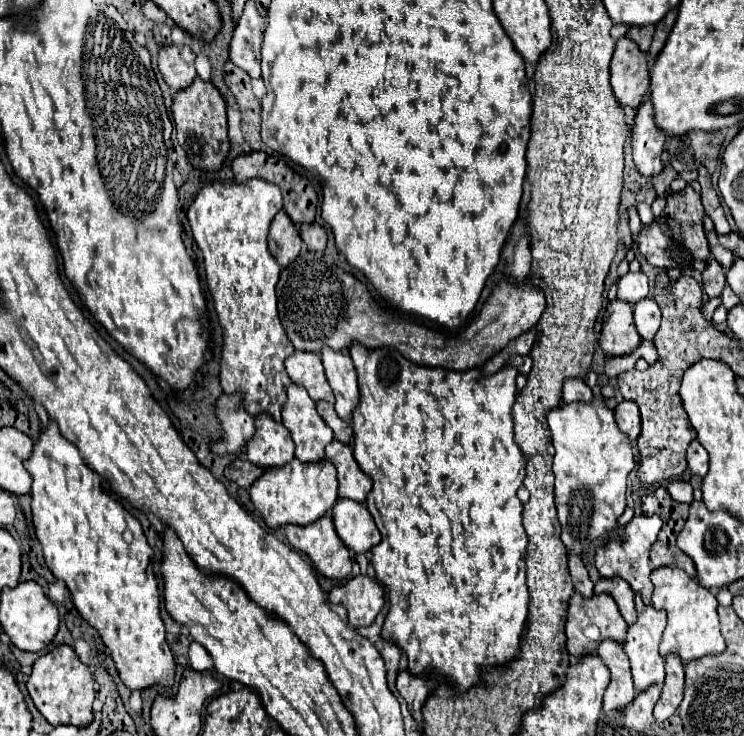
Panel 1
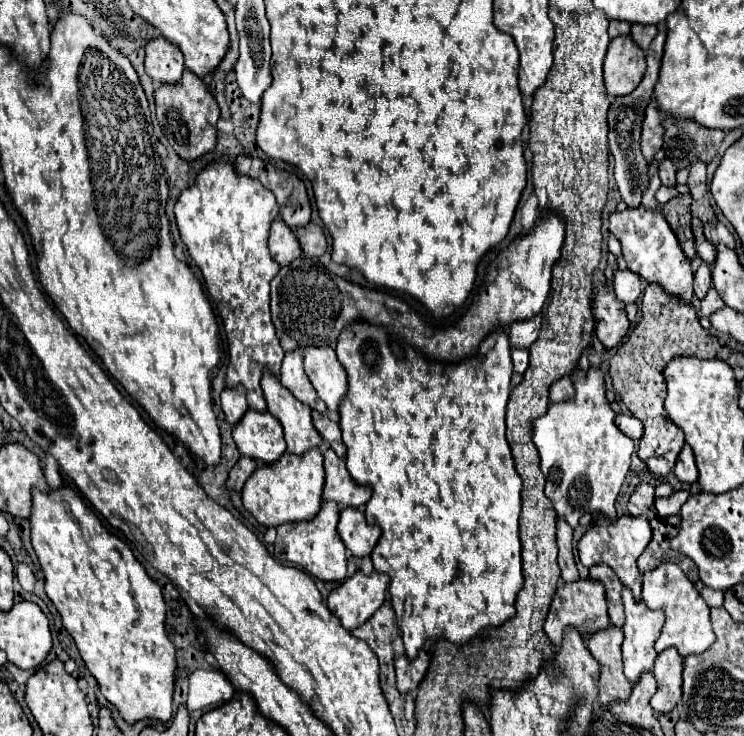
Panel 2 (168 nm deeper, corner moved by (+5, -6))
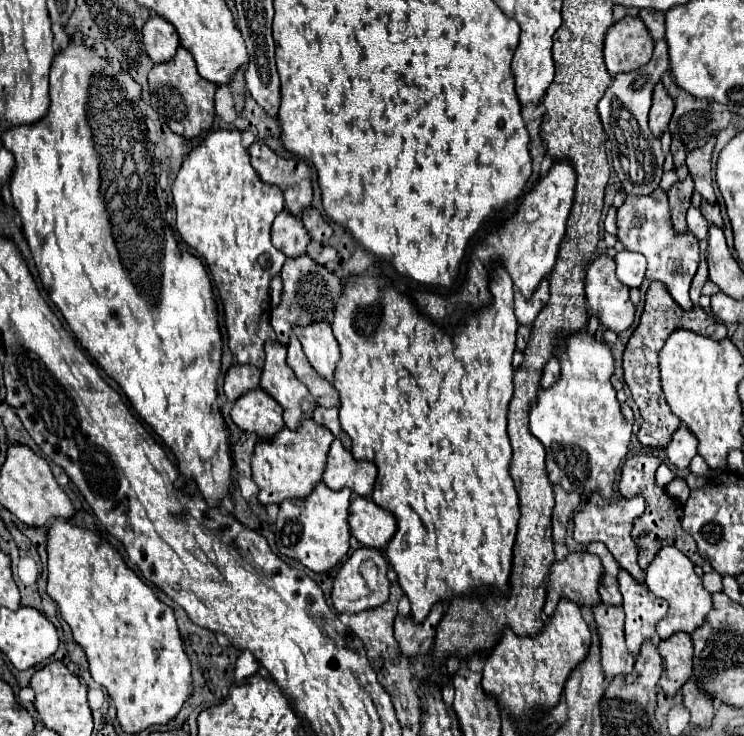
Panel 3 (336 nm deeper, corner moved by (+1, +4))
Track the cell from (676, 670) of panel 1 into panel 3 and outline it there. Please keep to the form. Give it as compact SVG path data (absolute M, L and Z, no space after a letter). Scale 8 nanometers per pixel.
M678 632L668 640L662 640L658 650L664 660L660 688L672 698L684 686L684 682L692 678L692 638L684 632Z

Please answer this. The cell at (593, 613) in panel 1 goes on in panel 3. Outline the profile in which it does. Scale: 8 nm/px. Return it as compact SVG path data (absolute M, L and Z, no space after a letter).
M568 554L564 562L552 564L552 574L548 582L548 598L544 604L544 614L550 618L562 598L570 598L578 606L596 606L600 602L600 580L602 564L598 556L592 554Z

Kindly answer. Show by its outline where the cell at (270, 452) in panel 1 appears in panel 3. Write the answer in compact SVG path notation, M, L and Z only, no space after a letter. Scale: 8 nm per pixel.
M262 388L252 390L234 402L230 416L242 432L252 432L260 440L274 438L284 428L282 408Z

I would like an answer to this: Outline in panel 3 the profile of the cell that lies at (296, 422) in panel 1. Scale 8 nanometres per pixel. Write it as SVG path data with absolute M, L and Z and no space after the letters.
M268 342L266 364L260 378L260 388L268 392L284 410L284 422L290 430L298 430L300 422L312 418L316 402L302 382L294 378L294 372L286 366L286 346L278 342Z

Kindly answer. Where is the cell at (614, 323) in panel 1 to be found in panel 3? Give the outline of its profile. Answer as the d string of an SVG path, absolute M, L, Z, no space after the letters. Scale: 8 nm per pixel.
M606 254L588 266L586 300L590 312L598 318L598 322L604 328L620 334L634 322L634 304L630 302L628 288L618 282L614 268L614 260Z

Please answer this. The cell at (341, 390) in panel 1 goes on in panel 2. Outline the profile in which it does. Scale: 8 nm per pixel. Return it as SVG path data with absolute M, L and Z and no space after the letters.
M310 346L304 348L304 370L316 388L318 396L328 406L330 420L338 422L338 404L346 394L346 372L340 366L334 348L330 346Z

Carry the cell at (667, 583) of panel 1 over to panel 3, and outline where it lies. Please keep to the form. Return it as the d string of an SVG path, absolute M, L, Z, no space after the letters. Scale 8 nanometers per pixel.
M666 546L656 554L654 562L646 568L646 586L652 590L654 596L660 596L670 604L668 614L656 626L656 632L662 640L670 638L676 632L692 634L696 628L704 624L708 612L712 610L710 592L702 586L702 580L694 572L694 564L690 562L690 558L676 546Z

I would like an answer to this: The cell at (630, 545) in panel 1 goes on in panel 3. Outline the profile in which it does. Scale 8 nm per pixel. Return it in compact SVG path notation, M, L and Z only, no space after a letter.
M592 494L588 504L574 514L574 540L580 544L590 544L590 542L604 542L606 548L612 552L620 568L628 570L636 582L644 582L644 570L638 566L636 556L638 556L638 544L632 538L632 526L638 516L644 512L644 498L622 498L622 500L606 500L600 494Z

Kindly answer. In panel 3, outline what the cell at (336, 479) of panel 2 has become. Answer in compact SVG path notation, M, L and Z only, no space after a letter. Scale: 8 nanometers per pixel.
M334 440L322 480L328 488L350 488L358 496L370 496L376 482L376 466L368 460L354 460L352 454L344 450L340 440Z

